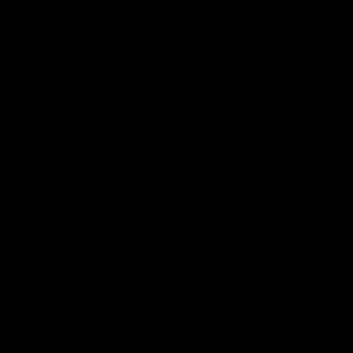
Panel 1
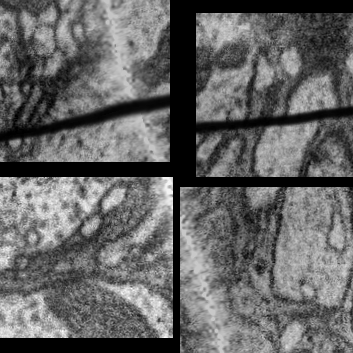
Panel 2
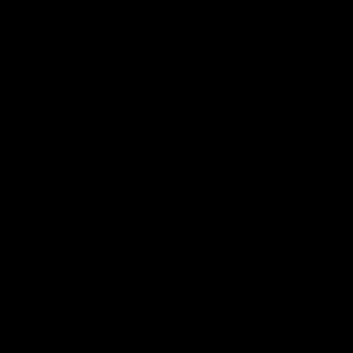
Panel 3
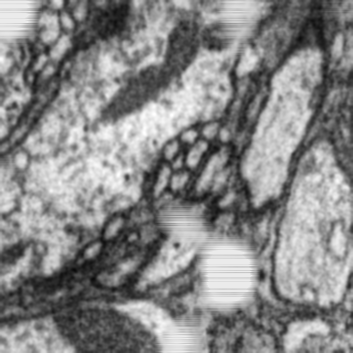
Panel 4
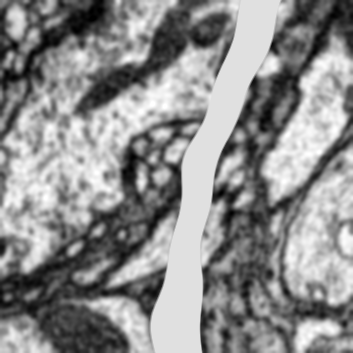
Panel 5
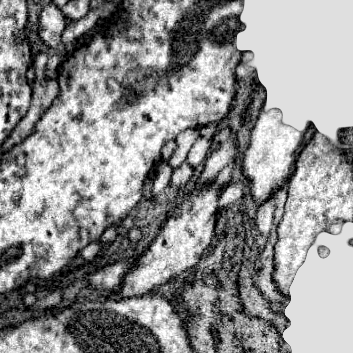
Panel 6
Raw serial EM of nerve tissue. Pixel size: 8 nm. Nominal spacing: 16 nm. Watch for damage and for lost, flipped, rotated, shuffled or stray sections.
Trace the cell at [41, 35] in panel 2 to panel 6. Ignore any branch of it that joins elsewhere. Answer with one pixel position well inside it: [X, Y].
[52, 23]

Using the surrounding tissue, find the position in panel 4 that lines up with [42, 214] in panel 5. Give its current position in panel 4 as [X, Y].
[60, 216]

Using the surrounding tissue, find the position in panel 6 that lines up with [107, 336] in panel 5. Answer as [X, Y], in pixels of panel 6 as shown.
[141, 340]

